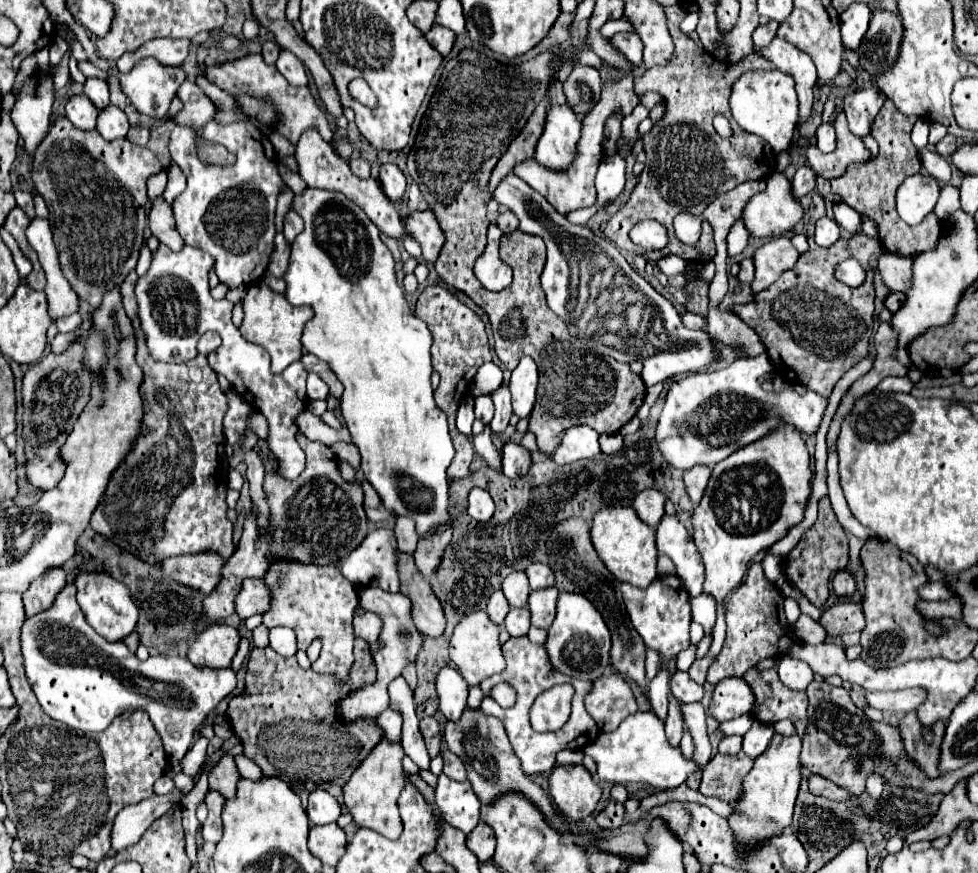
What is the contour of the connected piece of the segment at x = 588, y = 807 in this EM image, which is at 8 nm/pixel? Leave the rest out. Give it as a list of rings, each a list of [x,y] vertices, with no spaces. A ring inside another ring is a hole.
[[[558,765],[552,769],[548,783],[552,801],[570,821],[590,817],[602,797],[602,787],[594,783],[584,765]]]

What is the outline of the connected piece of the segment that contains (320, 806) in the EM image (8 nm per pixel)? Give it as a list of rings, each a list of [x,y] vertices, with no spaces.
[[[316,789],[316,791],[310,793],[306,813],[308,813],[310,823],[314,823],[314,825],[328,825],[328,823],[338,821],[338,817],[340,817],[340,803],[328,791]]]

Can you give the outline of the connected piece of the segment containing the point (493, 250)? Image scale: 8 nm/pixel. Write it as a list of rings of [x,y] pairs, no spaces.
[[[490,225],[488,247],[484,251],[484,257],[478,257],[478,263],[474,265],[474,273],[478,281],[484,287],[486,283],[490,283],[488,291],[502,291],[512,283],[512,269],[498,255],[500,237],[502,237],[502,231],[496,225]]]

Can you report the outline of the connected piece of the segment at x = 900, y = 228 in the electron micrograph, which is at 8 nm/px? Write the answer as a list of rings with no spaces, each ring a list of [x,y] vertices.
[[[886,99],[884,107],[880,109],[880,113],[872,125],[872,137],[880,145],[878,157],[872,163],[858,163],[856,167],[848,167],[844,175],[830,181],[832,193],[836,197],[840,197],[844,203],[848,203],[858,213],[870,215],[876,221],[882,245],[888,251],[900,253],[906,257],[914,257],[918,253],[930,251],[940,237],[940,219],[934,213],[924,217],[924,221],[916,227],[910,227],[908,223],[904,223],[896,213],[896,201],[894,201],[896,189],[902,185],[902,181],[906,177],[910,177],[922,169],[918,149],[910,141],[910,131],[912,131],[914,123],[916,123],[916,117],[908,117],[908,115],[900,113],[892,105],[892,101]]]

